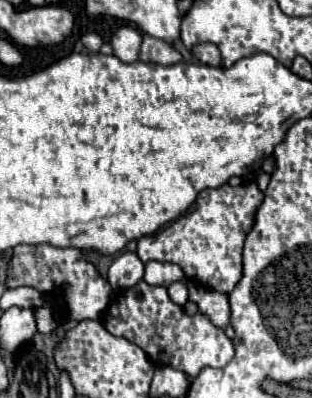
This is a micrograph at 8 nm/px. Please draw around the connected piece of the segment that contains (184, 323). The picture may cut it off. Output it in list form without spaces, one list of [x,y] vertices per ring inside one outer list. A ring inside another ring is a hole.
[[[144,280],[114,296],[106,314],[102,316],[102,324],[110,334],[140,346],[154,366],[172,366],[184,372],[190,382],[194,382],[202,368],[222,368],[234,358],[234,342],[222,328],[214,326],[210,318],[200,312],[188,316],[182,306],[170,300],[164,286],[150,286]]]

